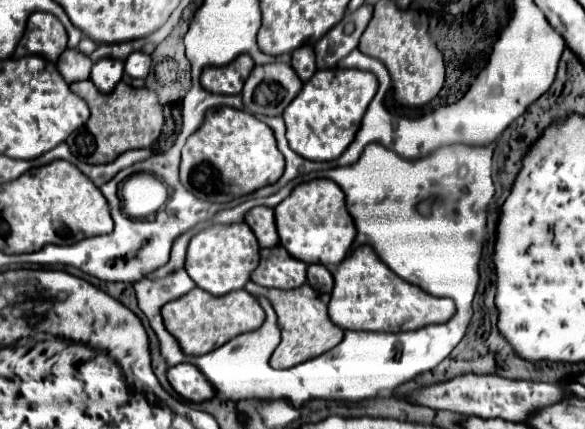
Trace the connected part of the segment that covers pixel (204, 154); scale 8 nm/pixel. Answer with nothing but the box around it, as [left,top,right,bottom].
[181,106,285,202]

